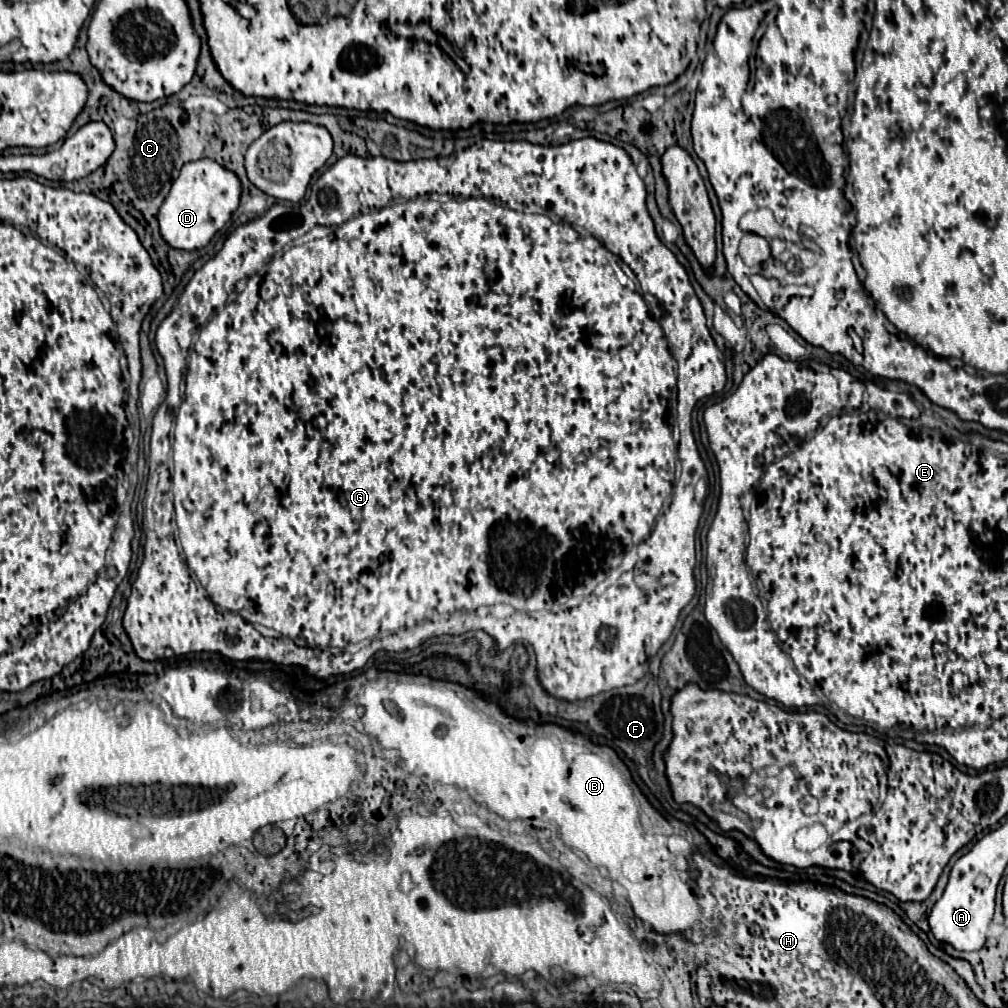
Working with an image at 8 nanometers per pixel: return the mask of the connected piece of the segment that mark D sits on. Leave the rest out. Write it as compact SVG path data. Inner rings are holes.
M201 159L185 163L177 181L159 209L161 237L173 247L183 251L195 251L213 239L213 235L231 219L239 205L241 181L235 173L217 165L213 159Z

